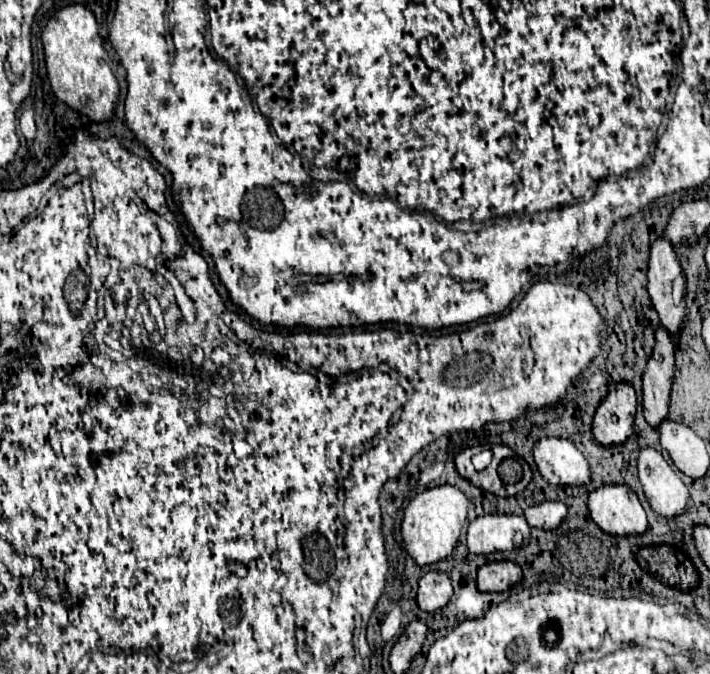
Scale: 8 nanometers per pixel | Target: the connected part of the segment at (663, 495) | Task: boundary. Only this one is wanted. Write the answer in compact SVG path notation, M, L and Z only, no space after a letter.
M642 448L638 454L638 478L650 502L650 508L660 516L676 516L688 506L688 490L680 476L668 466L662 454L654 448Z

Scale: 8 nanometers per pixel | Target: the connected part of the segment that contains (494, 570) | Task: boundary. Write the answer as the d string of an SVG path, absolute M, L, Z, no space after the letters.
M488 562L478 568L478 590L480 592L504 592L512 584L522 580L522 570L514 562Z

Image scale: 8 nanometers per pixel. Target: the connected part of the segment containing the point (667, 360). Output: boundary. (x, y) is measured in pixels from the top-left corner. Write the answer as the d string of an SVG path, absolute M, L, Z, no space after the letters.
M662 326L656 328L656 344L648 358L642 384L644 384L644 418L654 428L668 416L668 396L674 376L674 344Z

